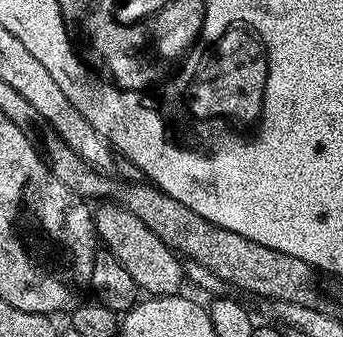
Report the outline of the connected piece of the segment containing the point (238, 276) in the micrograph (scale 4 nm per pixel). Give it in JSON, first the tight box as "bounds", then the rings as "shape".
{"bounds":[43,134,318,307],"shape":[[[56,134],[50,135],[45,148],[43,144],[43,152],[55,178],[59,178],[59,182],[63,182],[63,186],[67,186],[76,196],[89,202],[109,201],[120,204],[131,214],[135,214],[135,218],[139,218],[139,222],[143,222],[147,230],[155,230],[155,234],[159,234],[161,241],[168,248],[173,249],[178,257],[199,262],[199,266],[207,266],[207,270],[211,270],[211,274],[219,277],[230,289],[238,288],[239,291],[250,292],[253,296],[266,296],[269,302],[299,302],[303,306],[318,307],[318,273],[307,262],[299,258],[291,258],[291,254],[271,250],[271,246],[259,246],[259,242],[251,242],[251,238],[243,238],[243,234],[235,234],[231,230],[223,230],[223,226],[215,226],[215,222],[207,222],[207,218],[195,214],[195,210],[183,206],[183,202],[175,202],[175,198],[171,198],[152,183],[124,184],[121,180],[112,180],[114,178],[112,175],[99,173],[87,162],[83,162],[83,158],[79,158],[75,150],[71,150],[71,146],[64,144]]]}

